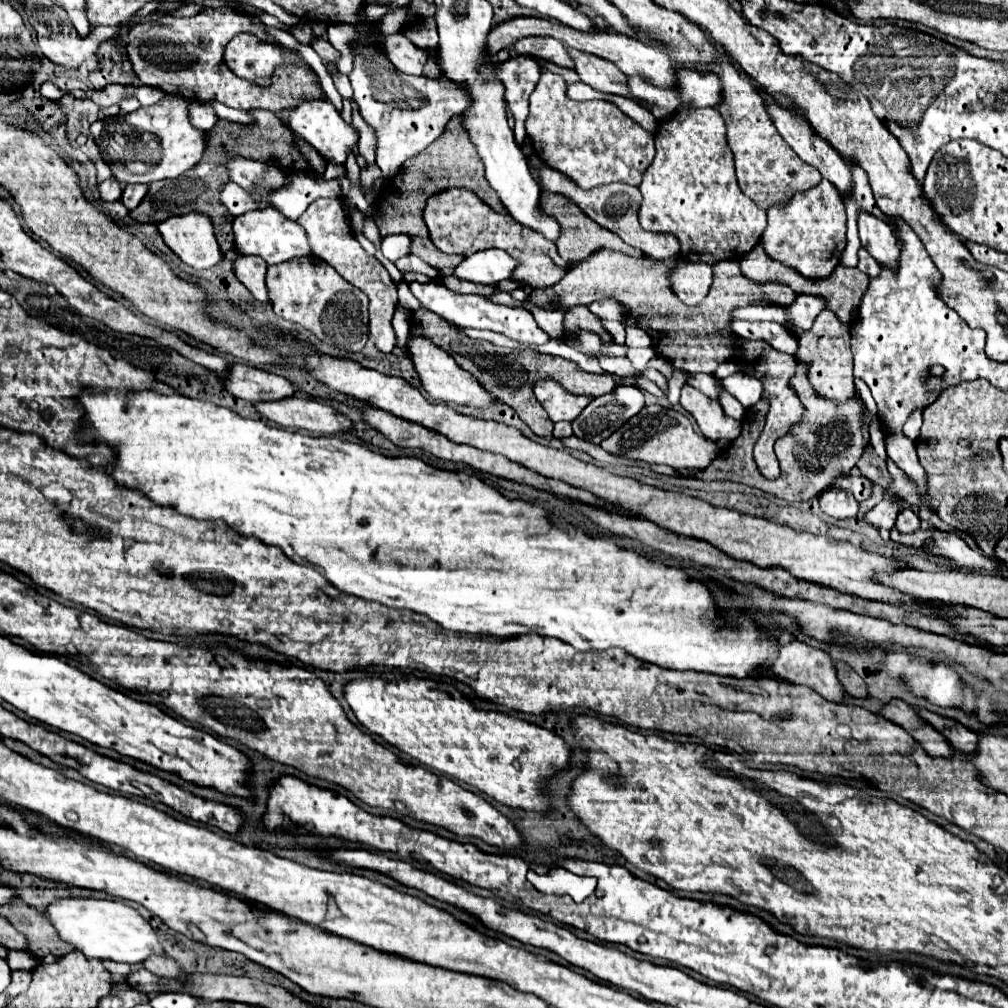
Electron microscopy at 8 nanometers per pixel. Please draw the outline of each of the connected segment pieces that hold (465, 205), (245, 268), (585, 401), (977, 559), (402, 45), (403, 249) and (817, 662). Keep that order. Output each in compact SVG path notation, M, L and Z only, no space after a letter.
M455 187L429 197L423 211L423 219L433 245L443 253L469 257L477 251L499 247L513 255L517 261L521 261L513 277L527 281L535 289L549 287L567 273L569 263L559 257L553 241L545 239L539 231L527 231L509 215L497 215L491 207L485 207L485 203L481 203L481 199L477 199L477 195L473 195L467 189Z
M241 255L241 257L235 259L235 275L237 275L237 279L261 303L269 301L267 291L265 291L265 271L267 271L267 263L261 261L259 257Z
M539 379L535 383L535 397L549 413L551 421L573 421L591 401L591 395L569 393L555 379Z
M893 527L891 529L891 541L943 555L943 557L947 557L947 559L955 561L957 565L963 565L963 567L987 569L987 571L997 571L1001 575L1007 575L1007 571L1001 565L997 565L997 561L993 561L993 559L981 555L979 551L971 549L955 533L947 533L947 531L939 531L939 529L919 529L919 531L903 535Z
M403 33L383 35L381 51L387 55L387 59L395 65L397 71L407 75L423 75L423 65L429 59L427 51L417 47Z
M389 235L381 243L381 251L389 261L397 261L399 257L411 253L411 239L409 235Z
M801 641L787 643L781 647L781 657L773 663L771 673L811 687L827 701L843 703L845 689L837 679L831 657L821 649L813 649Z

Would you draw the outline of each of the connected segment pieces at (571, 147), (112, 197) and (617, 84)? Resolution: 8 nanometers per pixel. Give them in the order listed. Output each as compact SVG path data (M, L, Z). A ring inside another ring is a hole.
M543 73L533 95L531 107L525 121L527 135L533 139L535 153L553 169L561 171L563 175L571 177L575 183L581 183L583 189L591 189L597 185L621 181L627 185L639 185L645 169L655 157L655 143L653 135L649 135L643 127L637 127L633 119L629 119L623 111L617 111L613 103L607 101L571 101L567 95L567 85L563 77L553 73Z
M111 177L99 185L99 191L101 191L103 201L117 201L123 193L123 185L115 177Z
M569 49L569 55L573 57L575 71L583 83L591 85L593 89L597 89L601 93L613 93L613 95L633 99L629 95L627 77L621 71L617 71L617 67L613 63L609 63L605 59L597 59L595 55L579 53L575 49Z

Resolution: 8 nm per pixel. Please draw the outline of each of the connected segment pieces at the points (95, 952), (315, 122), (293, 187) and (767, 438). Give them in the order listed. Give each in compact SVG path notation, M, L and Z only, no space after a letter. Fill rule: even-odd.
M59 899L47 907L47 915L61 939L83 951L87 957L141 965L151 955L165 955L151 925L139 915L139 911L125 903L103 899Z
M321 101L321 103L303 103L301 107L297 107L289 121L287 121L287 127L303 137L309 145L313 145L321 157L329 163L337 163L337 165L343 165L345 159L347 159L347 149L353 149L355 141L357 141L357 133L353 131L351 125L347 125L343 121L343 117L335 111L335 107L329 103L329 101Z
M283 169L283 173L287 175L289 185L285 189L275 191L265 201L271 199L271 205L283 215L289 215L289 219L297 219L305 211L305 207L309 207L309 203L319 197L345 197L351 189L351 181L347 179L347 175L323 181L315 179L317 175L305 171Z
M739 339L739 343L741 343L741 347L737 349L737 365L741 367L743 373L747 373L747 375L751 375L751 377L755 377L755 379L759 379L763 383L763 387L765 387L763 397L771 405L767 423L763 427L763 433L755 443L755 463L757 463L761 475L765 475L767 479L775 479L779 475L779 461L777 461L777 457L773 453L773 443L775 443L775 439L785 435L789 431L789 427L793 427L801 419L801 413L803 413L801 401L797 399L795 391L789 387L789 379L791 379L791 375L795 375L797 363L795 363L795 357L773 349L765 341Z

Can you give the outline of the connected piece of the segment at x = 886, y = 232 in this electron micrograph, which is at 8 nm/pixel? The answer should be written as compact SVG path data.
M861 213L859 215L859 237L867 253L881 267L891 269L893 273L897 271L901 247L897 245L897 237L893 235L893 229L885 221L879 221L869 213Z

